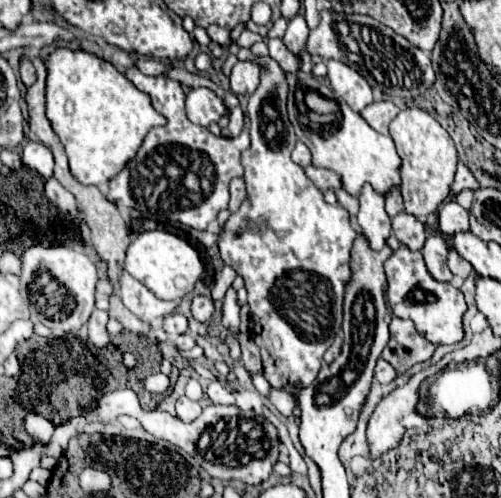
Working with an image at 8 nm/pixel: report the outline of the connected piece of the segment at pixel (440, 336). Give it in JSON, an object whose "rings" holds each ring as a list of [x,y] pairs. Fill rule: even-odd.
{"rings":[[[399,246],[389,260],[385,262],[385,274],[389,280],[387,302],[395,316],[409,318],[415,322],[419,334],[423,334],[433,344],[457,344],[463,340],[463,314],[467,312],[467,304],[463,292],[449,282],[435,280],[423,262],[421,252],[413,252],[407,246]]]}

